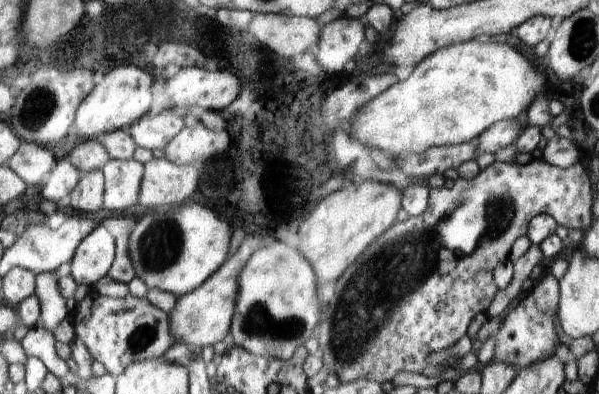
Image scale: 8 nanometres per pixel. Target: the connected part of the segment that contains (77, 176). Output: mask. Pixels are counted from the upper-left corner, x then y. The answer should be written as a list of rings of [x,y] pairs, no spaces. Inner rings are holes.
[[[70,158],[62,160],[53,169],[43,184],[44,197],[50,201],[60,201],[68,195],[72,195],[75,189],[81,184],[84,173],[79,167],[73,164]]]

